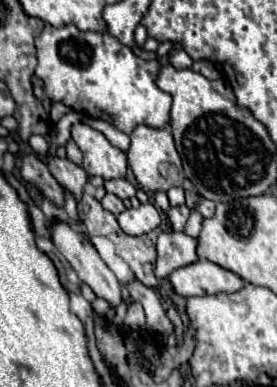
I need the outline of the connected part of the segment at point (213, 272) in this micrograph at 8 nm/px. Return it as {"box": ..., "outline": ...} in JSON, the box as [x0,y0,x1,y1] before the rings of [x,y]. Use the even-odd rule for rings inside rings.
{"box":[170,259,244,297],"outline":[[[200,259],[198,263],[190,263],[174,271],[170,275],[170,283],[174,291],[182,297],[234,293],[244,287],[244,281],[238,275],[206,259]]]}

